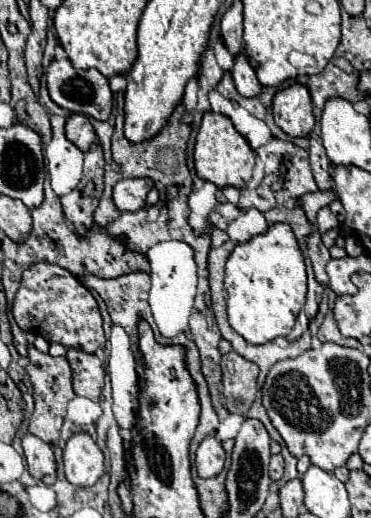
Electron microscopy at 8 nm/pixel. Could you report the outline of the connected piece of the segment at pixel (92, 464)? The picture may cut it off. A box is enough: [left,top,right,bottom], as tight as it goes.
[63,431,105,487]

